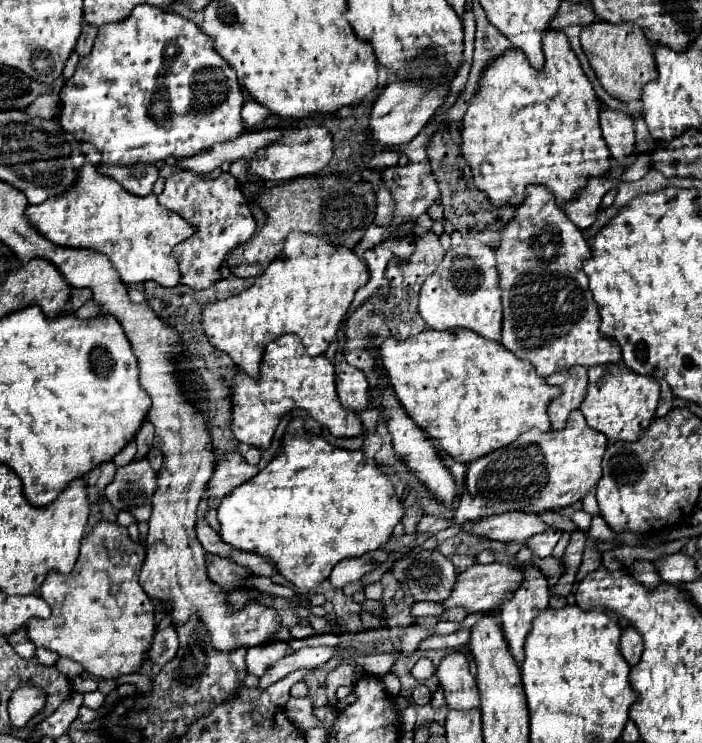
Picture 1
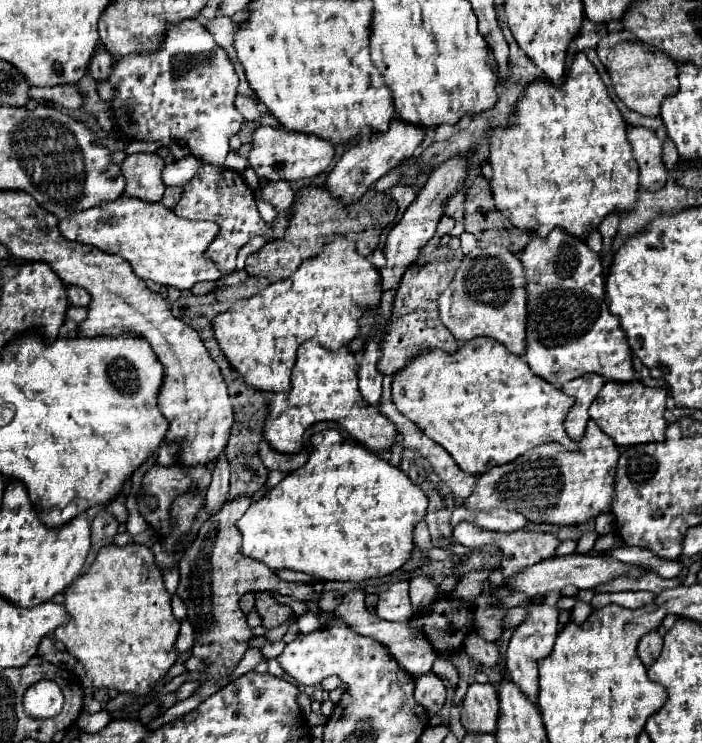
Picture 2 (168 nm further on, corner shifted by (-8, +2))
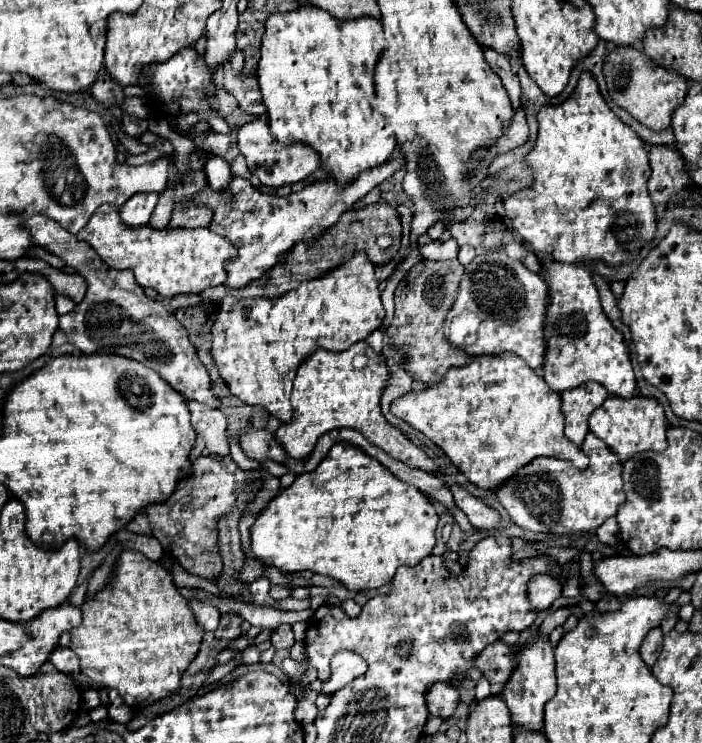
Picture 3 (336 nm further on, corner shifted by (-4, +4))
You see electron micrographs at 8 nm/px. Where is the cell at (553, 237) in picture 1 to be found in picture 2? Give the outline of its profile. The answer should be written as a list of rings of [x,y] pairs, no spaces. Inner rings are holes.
[[[550,231],[548,237],[540,237],[540,235],[532,235],[532,241],[520,251],[520,261],[526,273],[526,309],[528,309],[528,323],[526,323],[526,351],[524,351],[524,359],[530,365],[530,369],[540,375],[542,379],[546,379],[548,383],[552,383],[554,387],[562,387],[566,381],[576,379],[584,373],[598,373],[608,381],[632,381],[634,379],[634,369],[632,369],[632,353],[630,347],[626,345],[626,337],[620,329],[618,317],[612,315],[608,311],[608,303],[606,303],[606,295],[604,295],[604,267],[602,267],[602,257],[594,251],[590,251],[590,247],[586,243],[582,243],[582,239],[574,239],[574,235],[566,235],[566,231]]]

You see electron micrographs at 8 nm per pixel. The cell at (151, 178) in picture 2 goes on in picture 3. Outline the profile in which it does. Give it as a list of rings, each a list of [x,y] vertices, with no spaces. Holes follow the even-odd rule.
[[[138,193],[120,207],[120,221],[126,227],[148,225],[148,219],[158,203],[158,193]]]

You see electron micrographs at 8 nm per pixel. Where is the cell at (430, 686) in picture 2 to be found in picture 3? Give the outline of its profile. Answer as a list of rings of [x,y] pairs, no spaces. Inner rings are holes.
[[[436,683],[434,687],[430,687],[430,693],[426,695],[430,715],[440,717],[444,721],[448,721],[456,713],[458,701],[460,701],[460,693],[450,683]]]

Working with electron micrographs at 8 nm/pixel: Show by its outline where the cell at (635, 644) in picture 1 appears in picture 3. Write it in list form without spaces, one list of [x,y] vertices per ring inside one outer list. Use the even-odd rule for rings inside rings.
[[[654,627],[648,631],[648,635],[644,637],[644,641],[640,645],[640,655],[648,667],[652,667],[656,663],[660,649],[662,649],[662,631],[660,631],[660,627]]]

